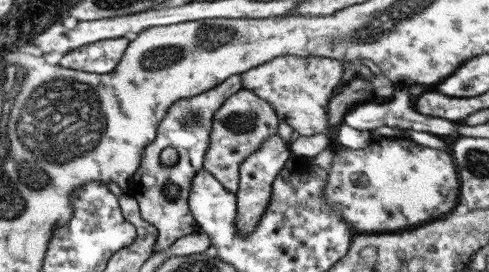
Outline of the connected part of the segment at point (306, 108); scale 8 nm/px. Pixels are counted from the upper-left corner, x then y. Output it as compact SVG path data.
M283 55L239 74L242 88L252 90L256 97L268 102L280 122L291 126L301 136L326 131L326 106L333 96L333 88L341 82L341 61L325 57Z

